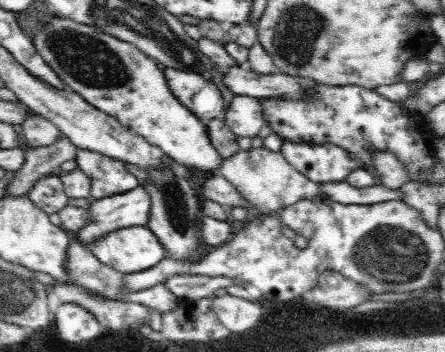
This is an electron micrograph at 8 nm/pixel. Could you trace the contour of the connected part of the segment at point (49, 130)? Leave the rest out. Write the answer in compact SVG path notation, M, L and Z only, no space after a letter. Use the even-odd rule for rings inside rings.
M30 108L25 109L19 124L20 129L22 129L22 137L33 148L52 143L56 136L60 134L59 129L51 121L38 115L38 113Z

